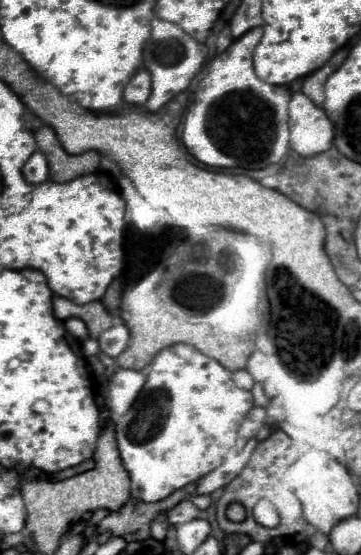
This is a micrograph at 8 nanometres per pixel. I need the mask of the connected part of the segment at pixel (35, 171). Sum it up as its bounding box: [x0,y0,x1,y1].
[23,152,49,184]

